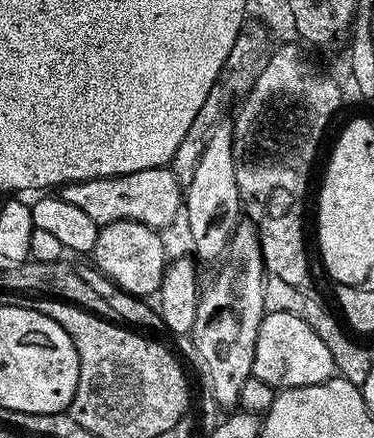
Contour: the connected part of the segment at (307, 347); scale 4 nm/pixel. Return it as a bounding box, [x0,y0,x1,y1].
[253,312,335,390]

